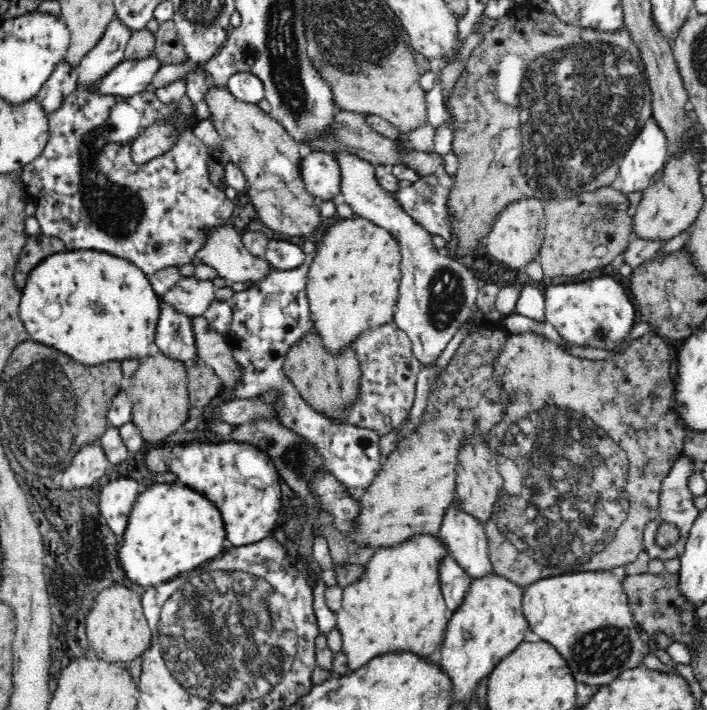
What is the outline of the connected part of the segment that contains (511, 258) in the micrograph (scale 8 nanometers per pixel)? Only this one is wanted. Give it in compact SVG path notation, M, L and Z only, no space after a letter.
M538 198L512 200L494 217L488 234L483 238L487 254L512 268L524 268L527 262L536 260L545 233L544 202Z

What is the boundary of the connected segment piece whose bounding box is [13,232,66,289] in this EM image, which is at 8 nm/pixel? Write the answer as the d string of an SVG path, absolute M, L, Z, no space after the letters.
M42 232L28 236L16 259L13 283L21 289L35 264L40 263L46 256L64 250L66 250L64 241L58 237L51 237Z

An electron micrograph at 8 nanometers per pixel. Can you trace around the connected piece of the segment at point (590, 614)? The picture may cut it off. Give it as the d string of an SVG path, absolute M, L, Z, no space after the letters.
M611 571L577 572L537 580L523 589L522 610L530 630L556 646L570 664L575 680L590 687L610 684L622 671L638 666L641 657L651 651L634 629L635 620L624 591L623 577Z

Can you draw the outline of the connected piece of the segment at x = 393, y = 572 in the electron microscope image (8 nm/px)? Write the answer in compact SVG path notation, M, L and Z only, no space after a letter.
M416 533L410 540L394 547L380 547L364 562L362 574L343 587L340 609L335 612L335 626L342 634L342 650L348 656L349 668L355 671L370 658L390 651L412 651L428 656L435 646L442 644L442 630L447 626L448 607L440 584L442 560L449 558L450 551L441 536Z

